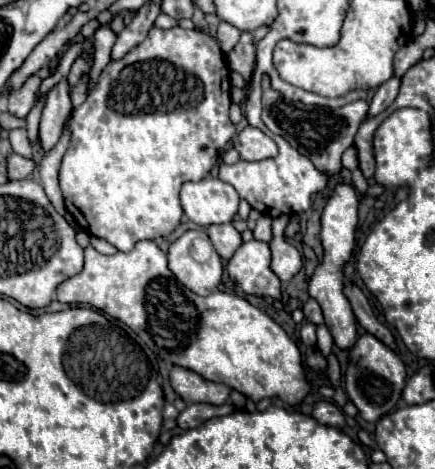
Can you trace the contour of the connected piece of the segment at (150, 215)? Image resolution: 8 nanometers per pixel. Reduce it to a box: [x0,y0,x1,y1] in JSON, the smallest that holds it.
[59,28,235,252]

